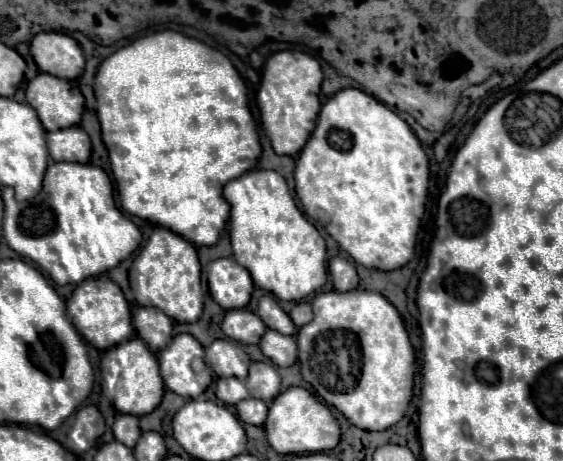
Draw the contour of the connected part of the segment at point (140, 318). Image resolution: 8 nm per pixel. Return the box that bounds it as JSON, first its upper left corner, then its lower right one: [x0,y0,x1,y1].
[132,308,172,352]

